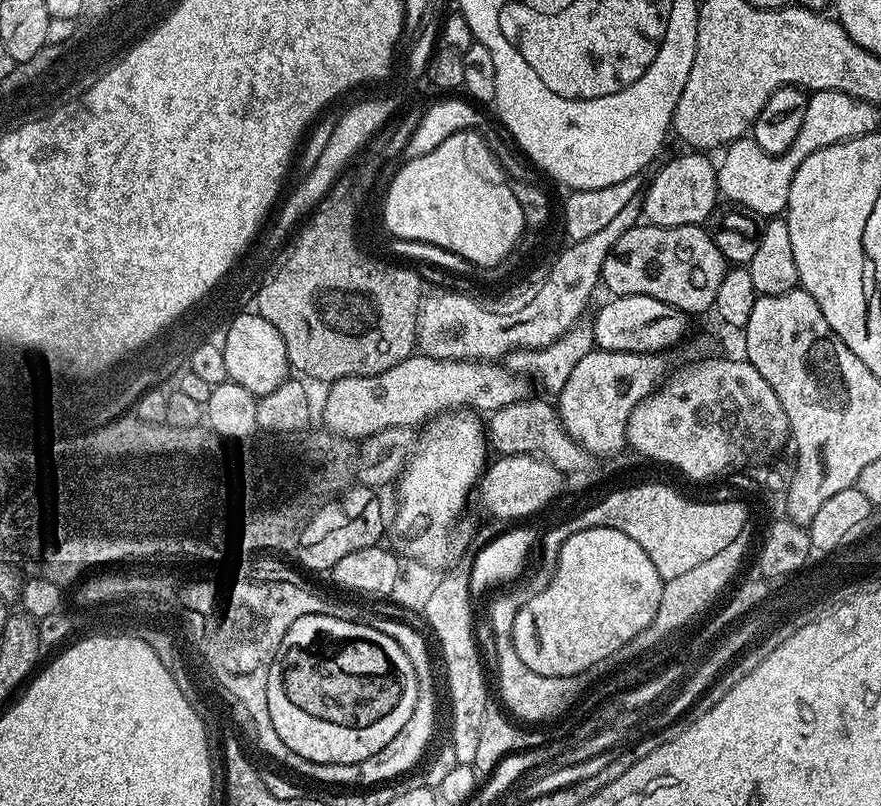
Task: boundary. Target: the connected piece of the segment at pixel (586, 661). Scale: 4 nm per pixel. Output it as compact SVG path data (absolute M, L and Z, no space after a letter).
M578 530L578 534L570 534L570 538L566 538L549 586L518 610L512 635L514 650L518 650L518 658L522 658L534 674L567 676L577 669L589 670L602 658L611 656L631 639L637 638L646 626L650 626L650 622L654 622L658 602L662 602L664 582L658 570L654 570L654 562L646 558L646 550L642 550L634 538L626 538L622 530Z

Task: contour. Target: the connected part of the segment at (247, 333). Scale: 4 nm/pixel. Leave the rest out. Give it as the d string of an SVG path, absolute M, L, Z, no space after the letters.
M238 314L234 318L234 326L222 347L228 380L237 383L238 386L244 386L259 398L270 394L270 390L278 390L278 386L282 386L282 382L289 379L290 365L286 354L286 342L282 342L279 330L259 314L251 315Z

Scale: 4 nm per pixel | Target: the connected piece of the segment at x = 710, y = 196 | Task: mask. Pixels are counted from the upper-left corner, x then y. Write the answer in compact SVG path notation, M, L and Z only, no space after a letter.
M688 150L685 156L676 156L669 164L664 164L656 172L656 177L649 182L643 191L643 219L654 226L669 228L670 226L686 226L687 224L705 223L704 219L711 217L717 211L718 185L715 163L711 164L703 152Z

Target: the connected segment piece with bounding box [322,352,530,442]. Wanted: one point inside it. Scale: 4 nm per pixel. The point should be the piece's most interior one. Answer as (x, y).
(421, 387)

